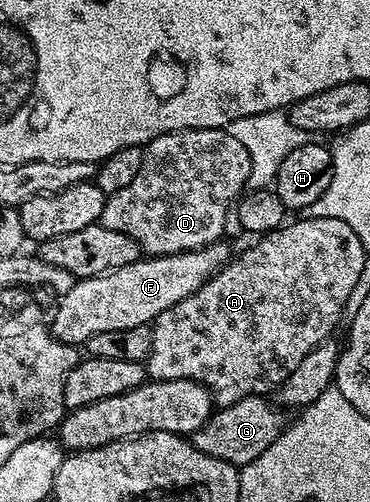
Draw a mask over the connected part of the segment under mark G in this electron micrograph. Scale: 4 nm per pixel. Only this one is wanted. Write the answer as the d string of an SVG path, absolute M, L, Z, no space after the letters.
M262 395L245 397L231 405L215 408L204 427L200 427L192 435L196 451L204 451L204 455L224 459L224 463L239 467L252 463L256 455L262 455L281 435L284 428L281 412L283 410L277 404L271 403Z

